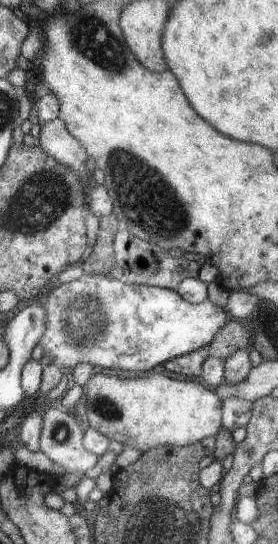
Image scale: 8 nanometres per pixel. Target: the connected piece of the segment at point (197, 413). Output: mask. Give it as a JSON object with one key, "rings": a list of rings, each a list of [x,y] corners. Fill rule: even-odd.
{"rings":[[[99,371],[91,374],[83,389],[89,426],[125,447],[136,447],[141,451],[164,445],[183,447],[208,436],[215,436],[222,426],[222,402],[212,390],[208,390],[206,386],[200,386],[198,382],[170,378],[162,372],[150,374],[150,376],[117,378]]]}

